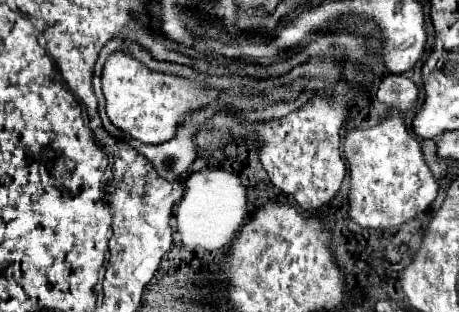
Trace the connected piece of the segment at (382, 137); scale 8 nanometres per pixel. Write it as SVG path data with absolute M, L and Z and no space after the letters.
M400 112L366 130L350 130L344 140L350 168L350 218L364 228L392 228L412 220L428 208L438 194L438 184L428 170L422 148L410 136Z

